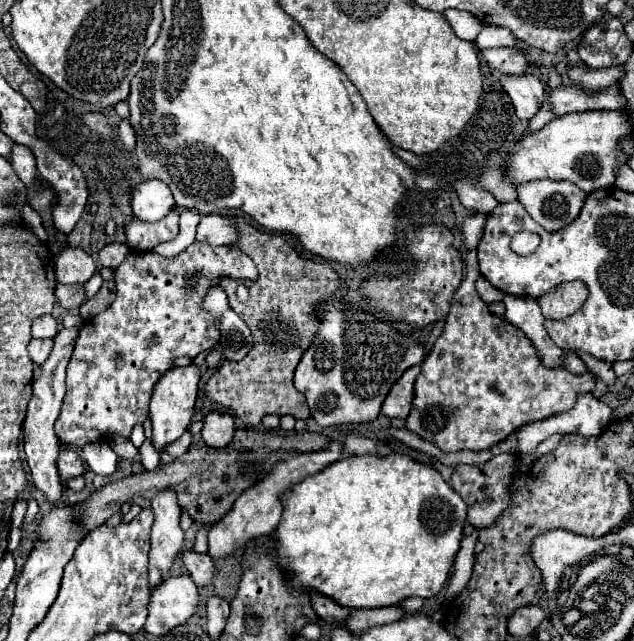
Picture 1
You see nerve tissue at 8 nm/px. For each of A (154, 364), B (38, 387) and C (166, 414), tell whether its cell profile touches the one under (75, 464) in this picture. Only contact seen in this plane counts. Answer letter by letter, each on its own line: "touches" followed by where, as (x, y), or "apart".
A: touches (70, 447)
B: touches (56, 461)
C: apart

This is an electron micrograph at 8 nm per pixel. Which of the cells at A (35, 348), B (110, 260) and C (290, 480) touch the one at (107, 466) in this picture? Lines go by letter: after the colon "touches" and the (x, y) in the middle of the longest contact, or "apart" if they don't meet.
A: apart
B: apart
C: apart

